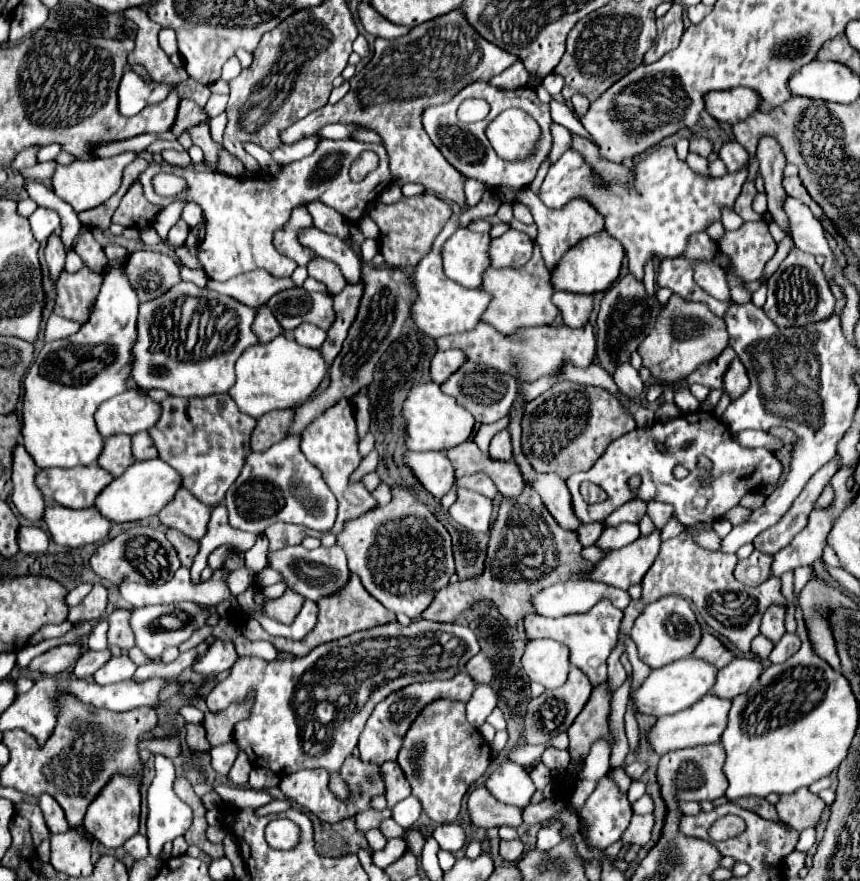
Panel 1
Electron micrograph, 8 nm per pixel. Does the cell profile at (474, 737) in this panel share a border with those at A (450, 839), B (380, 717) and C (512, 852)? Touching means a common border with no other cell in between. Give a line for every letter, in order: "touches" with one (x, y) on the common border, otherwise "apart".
A: touches (444, 823)
B: touches (418, 713)
C: apart

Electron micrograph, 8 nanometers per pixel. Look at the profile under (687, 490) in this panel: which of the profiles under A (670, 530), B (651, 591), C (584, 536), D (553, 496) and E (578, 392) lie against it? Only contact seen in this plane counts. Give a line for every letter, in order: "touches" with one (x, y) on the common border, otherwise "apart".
A: touches (678, 519)
B: touches (697, 522)
C: touches (595, 520)
D: touches (572, 503)
E: touches (601, 454)

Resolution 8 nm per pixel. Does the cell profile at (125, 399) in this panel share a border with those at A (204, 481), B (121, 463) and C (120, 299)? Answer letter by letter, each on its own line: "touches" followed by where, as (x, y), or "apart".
A: touches (157, 418)
B: touches (117, 434)
C: touches (98, 407)

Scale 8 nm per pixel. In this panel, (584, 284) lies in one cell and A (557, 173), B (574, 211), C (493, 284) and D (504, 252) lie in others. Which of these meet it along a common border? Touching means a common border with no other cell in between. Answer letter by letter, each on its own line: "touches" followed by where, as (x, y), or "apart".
A: touches (616, 238)
B: touches (572, 247)
C: touches (550, 281)
D: apart

